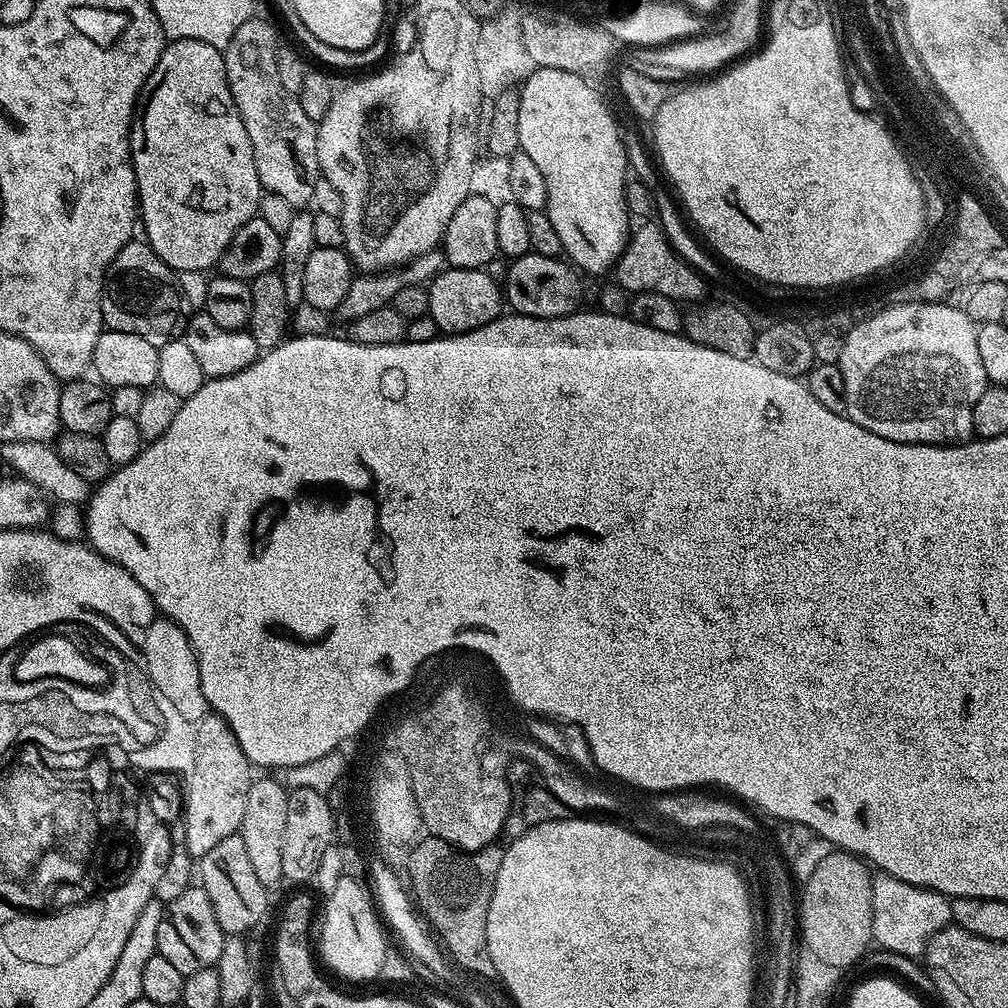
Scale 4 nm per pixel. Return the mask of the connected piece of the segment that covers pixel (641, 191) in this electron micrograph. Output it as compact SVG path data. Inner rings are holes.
M632 182L627 185L624 201L628 203L628 219L631 224L628 245L614 265L615 283L621 284L629 294L657 292L677 302L700 302L705 299L705 277L686 263L672 249L657 216L657 205L652 200L649 185Z

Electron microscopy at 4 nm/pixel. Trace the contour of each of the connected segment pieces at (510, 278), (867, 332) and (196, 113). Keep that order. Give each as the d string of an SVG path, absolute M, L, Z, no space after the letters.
M530 251L525 256L517 256L508 264L508 274L502 284L502 292L513 313L521 316L533 316L539 320L553 320L559 316L570 316L582 304L581 277L571 263L560 258L546 258L542 254Z
M948 302L934 304L906 304L884 306L881 312L872 312L854 330L844 336L844 345L840 355L840 369L842 370L842 382L845 383L844 412L849 420L853 420L858 426L878 434L882 438L888 438L894 442L906 444L966 444L973 439L974 433L974 406L978 398L982 398L985 388L990 381L986 370L982 370L982 358L978 358L978 338L976 337L977 325L973 324L970 317L965 314L963 307L951 308Z
M172 40L165 43L162 58L158 58L158 66L146 78L140 99L136 101L134 119L132 122L132 165L136 175L136 195L138 197L138 220L142 225L143 239L152 247L154 254L166 262L173 273L204 272L207 268L215 269L223 258L224 252L230 245L234 234L246 222L250 222L259 213L262 189L258 170L254 166L254 150L250 146L250 134L246 134L246 126L242 126L242 118L238 114L238 106L234 106L234 98L230 94L230 86L226 78L224 53L221 49L197 40Z

